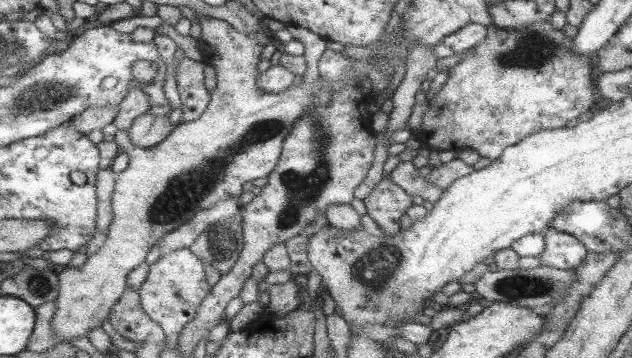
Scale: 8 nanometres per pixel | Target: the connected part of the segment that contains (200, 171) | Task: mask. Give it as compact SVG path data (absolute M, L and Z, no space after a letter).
M200 17L201 40L204 42L202 56L206 65L214 67L217 84L211 95L211 103L206 112L195 122L176 126L172 135L158 146L142 148L131 144L125 152L129 156L126 169L118 174L116 188L112 197L114 220L106 232L106 241L95 254L87 258L86 263L78 267L59 270L58 307L53 327L61 342L70 342L70 338L87 336L89 330L102 326L108 320L113 306L121 300L128 288L129 275L146 262L148 252L168 233L190 222L199 212L208 210L223 200L239 197L246 182L269 176L281 161L283 146L297 125L298 118L304 118L317 104L316 93L305 83L291 86L278 94L265 92L257 83L256 65L260 62L258 52L270 43L264 34L244 35L236 31L228 22Z

